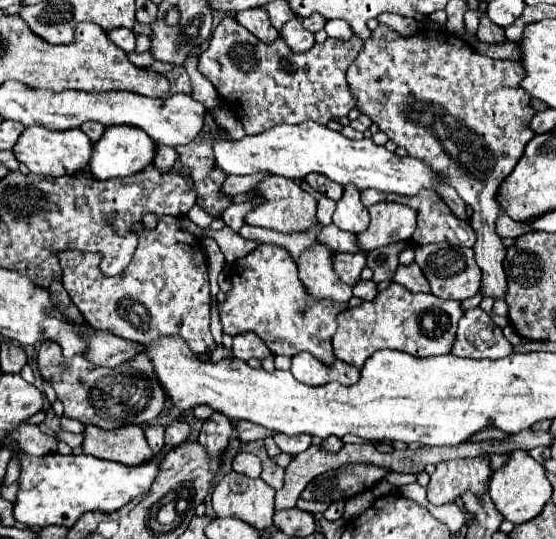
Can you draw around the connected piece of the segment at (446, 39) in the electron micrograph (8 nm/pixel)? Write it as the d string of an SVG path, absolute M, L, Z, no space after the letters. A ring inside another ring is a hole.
M379 25L371 39L363 45L361 55L353 61L347 71L349 87L357 99L361 113L369 115L373 123L379 125L387 137L405 147L411 157L425 159L435 171L441 171L449 185L457 189L459 197L473 207L471 227L477 233L477 243L473 247L477 265L483 271L481 293L483 297L505 299L507 295L507 277L503 271L505 245L495 231L495 219L501 215L501 205L497 193L501 183L515 169L521 159L525 145L533 139L529 123L535 111L529 107L529 95L521 91L521 63L517 61L495 61L485 55L479 55L469 43L459 39L449 31L419 31L411 37L401 37L393 29Z

